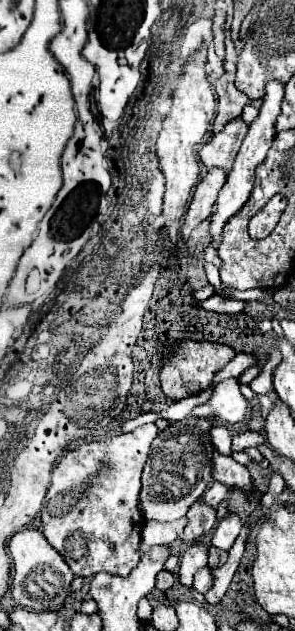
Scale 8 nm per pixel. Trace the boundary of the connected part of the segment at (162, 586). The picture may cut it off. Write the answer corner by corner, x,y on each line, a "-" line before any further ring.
160,571
156,577
156,589
158,591
168,591
176,583
176,575
170,571

